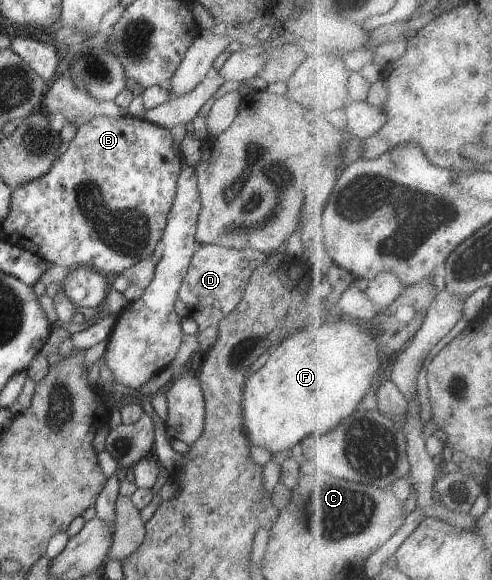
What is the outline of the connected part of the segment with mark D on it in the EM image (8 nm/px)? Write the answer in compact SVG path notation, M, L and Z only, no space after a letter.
M203 244L191 258L190 267L178 291L181 301L188 306L188 317L195 320L199 331L217 326L226 318L243 299L245 287L249 285L249 277L268 255L247 248L238 250L213 244Z

